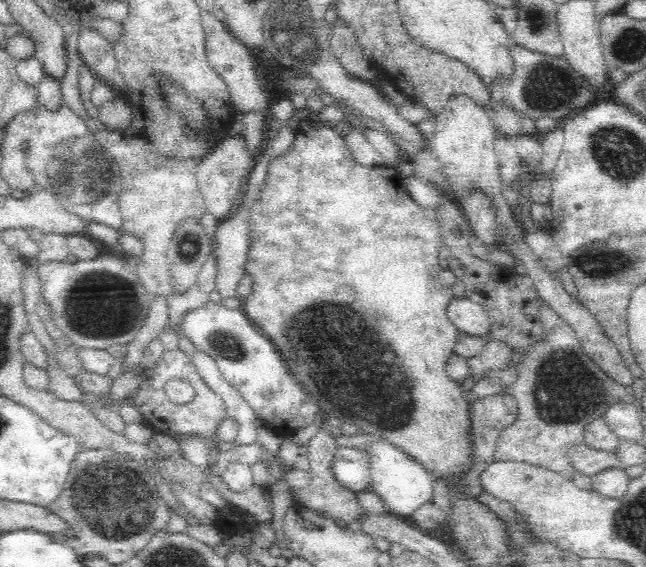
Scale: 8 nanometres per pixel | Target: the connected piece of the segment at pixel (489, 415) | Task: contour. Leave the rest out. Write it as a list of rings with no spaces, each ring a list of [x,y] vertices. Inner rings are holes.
[[[502,392],[498,396],[486,396],[486,398],[474,398],[470,404],[470,412],[472,412],[472,436],[476,440],[476,468],[472,468],[472,474],[468,476],[466,486],[480,494],[484,492],[482,486],[482,474],[486,472],[486,468],[494,462],[494,450],[496,450],[496,442],[500,440],[500,436],[504,434],[506,428],[512,428],[520,416],[520,408],[518,408],[518,400],[514,396],[510,396],[508,392]]]

